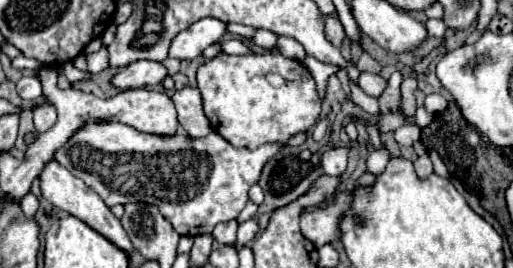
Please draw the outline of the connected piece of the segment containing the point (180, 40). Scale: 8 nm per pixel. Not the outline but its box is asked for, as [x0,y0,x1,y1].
[168,18,226,60]

